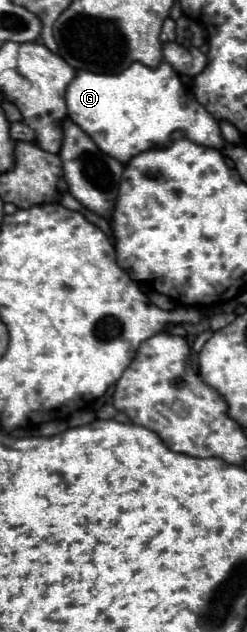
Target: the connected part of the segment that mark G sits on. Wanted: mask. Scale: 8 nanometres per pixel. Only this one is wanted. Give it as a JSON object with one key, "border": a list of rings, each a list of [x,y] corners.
{"border":[[[133,63],[119,75],[99,75],[91,71],[79,71],[73,83],[67,87],[67,111],[69,119],[77,123],[93,143],[119,163],[129,163],[133,155],[161,147],[169,143],[171,133],[183,131],[187,139],[205,147],[223,149],[219,123],[209,111],[195,99],[191,87],[185,89],[183,107],[183,83],[177,71],[169,63],[161,63],[157,69]]]}

